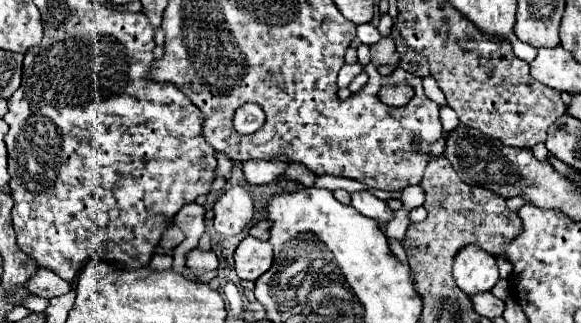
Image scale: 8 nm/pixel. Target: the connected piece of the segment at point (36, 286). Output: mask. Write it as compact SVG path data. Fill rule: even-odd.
M39 267L37 273L29 281L25 281L25 289L29 293L33 293L33 295L41 295L41 297L53 299L53 297L65 295L71 289L71 283L63 281L61 277L57 277L47 267Z

